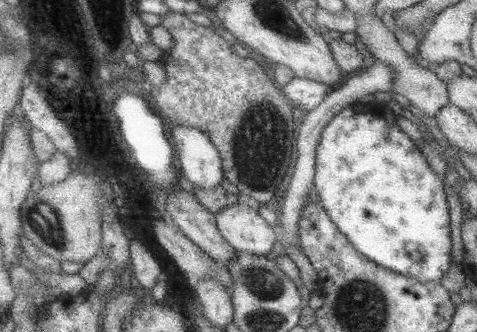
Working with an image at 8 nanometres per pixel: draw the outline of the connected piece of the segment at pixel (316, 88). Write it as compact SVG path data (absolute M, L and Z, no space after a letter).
M294 77L280 87L291 104L299 104L304 112L311 111L325 99L329 85L302 77Z

